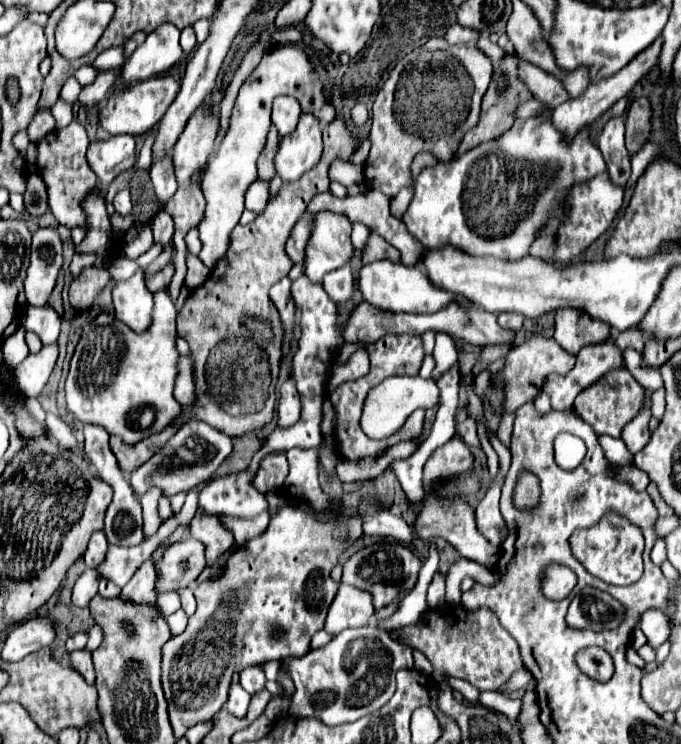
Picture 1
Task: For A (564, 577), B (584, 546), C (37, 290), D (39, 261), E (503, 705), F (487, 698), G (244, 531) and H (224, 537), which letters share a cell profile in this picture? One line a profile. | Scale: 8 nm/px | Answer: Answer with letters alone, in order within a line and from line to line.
A
B
C D
E F
G
H

